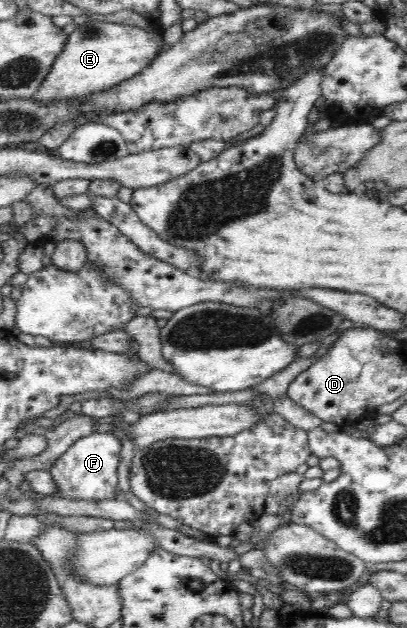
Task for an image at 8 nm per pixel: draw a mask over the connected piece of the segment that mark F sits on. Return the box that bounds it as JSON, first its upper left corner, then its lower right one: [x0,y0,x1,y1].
[49,433,122,500]

